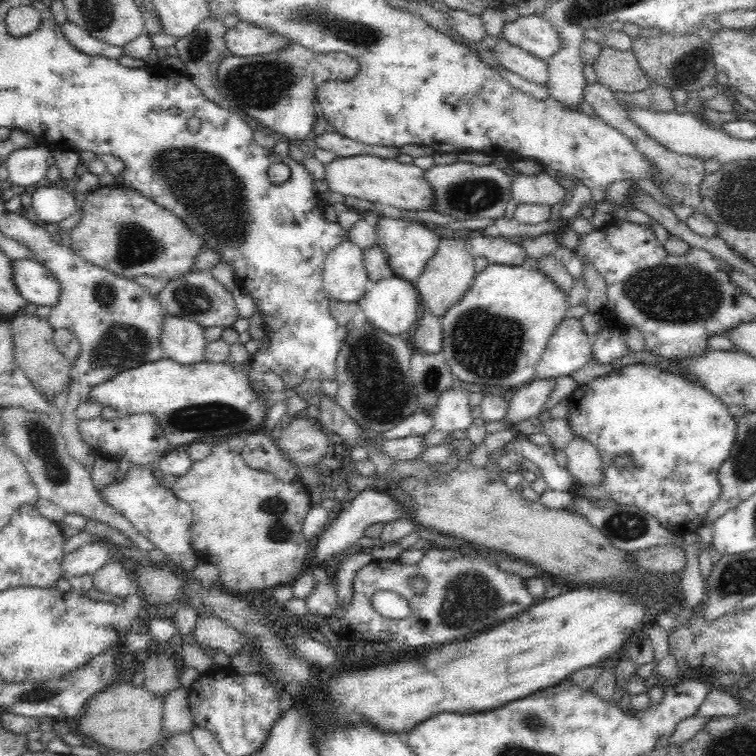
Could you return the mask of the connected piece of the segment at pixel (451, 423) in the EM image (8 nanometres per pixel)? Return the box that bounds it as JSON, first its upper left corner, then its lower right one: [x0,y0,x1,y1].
[431,386,473,436]

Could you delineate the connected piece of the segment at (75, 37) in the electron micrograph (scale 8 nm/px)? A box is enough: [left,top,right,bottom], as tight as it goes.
[60,21,123,59]

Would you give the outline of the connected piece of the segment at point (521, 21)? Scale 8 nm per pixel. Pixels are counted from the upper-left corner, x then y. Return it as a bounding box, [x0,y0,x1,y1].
[500,15,560,61]

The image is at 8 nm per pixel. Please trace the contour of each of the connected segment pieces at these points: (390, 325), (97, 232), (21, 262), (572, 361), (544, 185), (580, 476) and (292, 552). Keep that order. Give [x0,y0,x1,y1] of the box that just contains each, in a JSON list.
[[357,275,418,336],[69,186,205,281],[10,258,58,308],[536,316,593,380],[511,172,564,206],[568,438,604,486],[171,441,311,592]]

